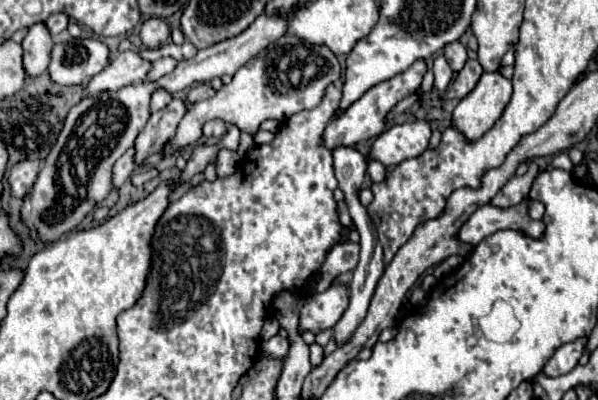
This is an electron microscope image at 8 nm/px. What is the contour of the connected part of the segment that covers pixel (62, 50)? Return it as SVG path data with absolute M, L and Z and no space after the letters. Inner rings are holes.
M94 37L54 45L50 77L60 85L78 85L108 65L108 47Z

